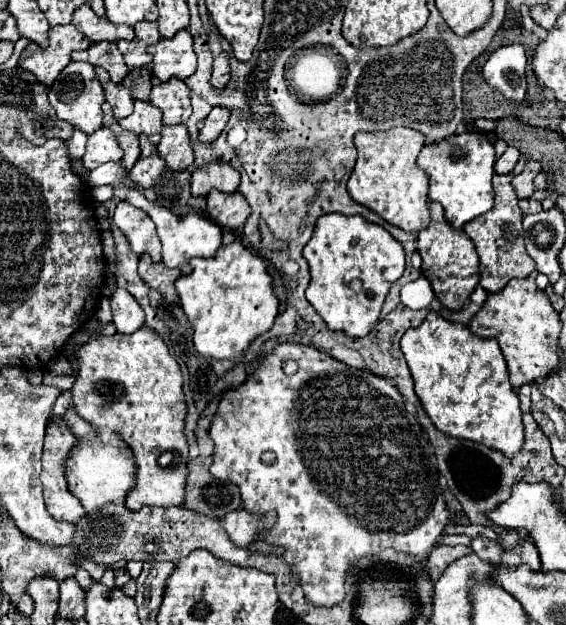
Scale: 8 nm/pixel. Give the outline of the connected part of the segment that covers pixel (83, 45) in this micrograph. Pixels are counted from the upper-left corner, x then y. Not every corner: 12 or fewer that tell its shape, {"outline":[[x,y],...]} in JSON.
{"outline":[[72,23],[50,27],[48,47],[30,43],[18,65],[46,87],[92,45]]}

